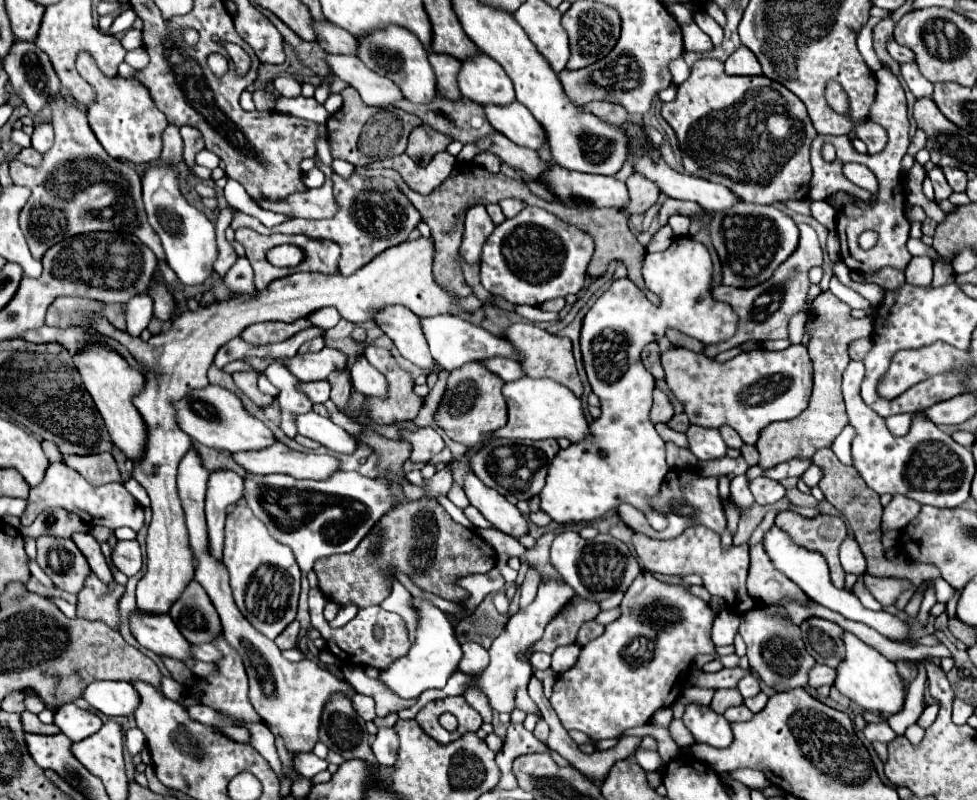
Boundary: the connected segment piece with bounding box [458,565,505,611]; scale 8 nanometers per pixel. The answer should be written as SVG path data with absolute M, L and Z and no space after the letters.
M498 565L490 569L488 573L462 577L462 579L458 581L458 585L464 587L464 589L470 593L470 597L462 603L462 605L468 607L470 611L474 611L476 605L478 605L486 595L505 590L505 580L500 574Z

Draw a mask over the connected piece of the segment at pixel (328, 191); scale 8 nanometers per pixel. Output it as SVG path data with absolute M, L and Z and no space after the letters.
M328 177L326 183L318 189L310 189L306 193L294 193L280 203L272 201L258 201L262 209L270 209L276 213L304 217L304 219L330 219L338 213L338 203L332 195L332 179Z

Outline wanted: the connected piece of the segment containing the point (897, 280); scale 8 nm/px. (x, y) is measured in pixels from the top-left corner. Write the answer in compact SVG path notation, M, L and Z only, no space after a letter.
M880 269L880 273L874 275L858 275L858 273L850 273L850 277L854 281L868 281L868 283L876 283L886 291L894 291L898 287L904 285L904 271L898 269Z

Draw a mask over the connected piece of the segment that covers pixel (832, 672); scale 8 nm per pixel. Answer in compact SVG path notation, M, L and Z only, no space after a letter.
M814 665L814 669L810 671L810 687L820 687L820 685L834 685L834 677L836 677L836 669L830 669L826 665Z

